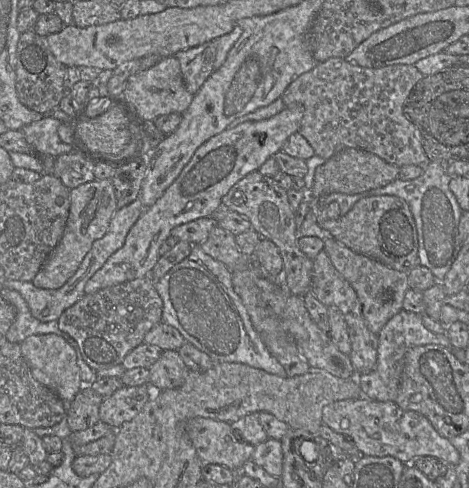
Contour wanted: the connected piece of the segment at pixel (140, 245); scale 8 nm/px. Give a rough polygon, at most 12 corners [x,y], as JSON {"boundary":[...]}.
{"boundary":[[302,106],[225,129],[195,151],[87,281],[149,276],[162,243],[213,216],[298,132]]}

